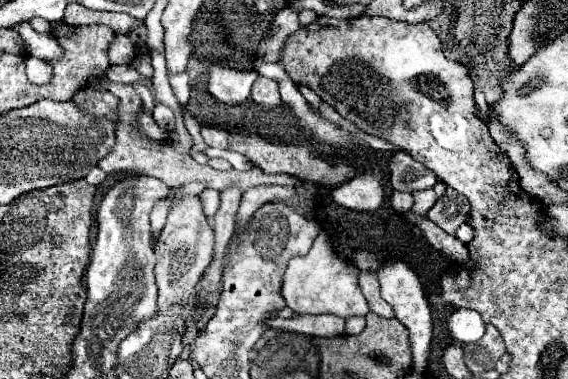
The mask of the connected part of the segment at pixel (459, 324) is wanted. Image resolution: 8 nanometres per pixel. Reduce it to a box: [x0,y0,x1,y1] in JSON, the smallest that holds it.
[449,308,485,342]

